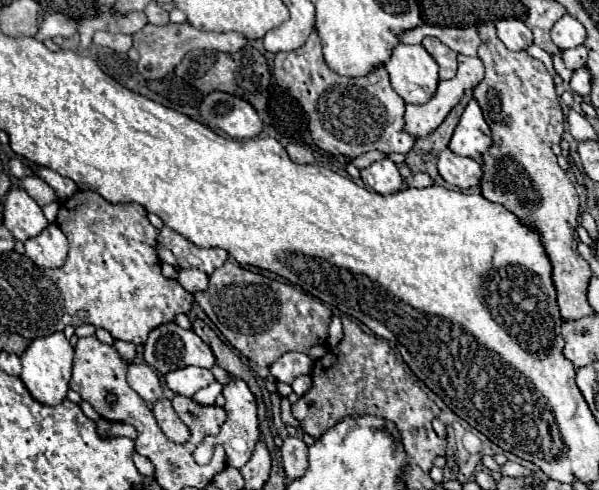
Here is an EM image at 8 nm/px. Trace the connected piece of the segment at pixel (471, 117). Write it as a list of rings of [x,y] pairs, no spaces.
[[[472,98],[454,130],[454,136],[450,140],[450,150],[460,156],[478,158],[488,150],[490,144],[492,144],[490,128],[482,116],[478,102]]]

